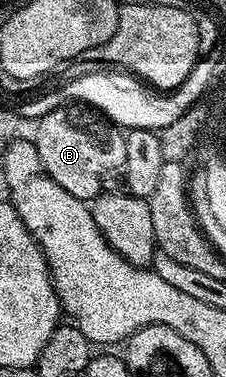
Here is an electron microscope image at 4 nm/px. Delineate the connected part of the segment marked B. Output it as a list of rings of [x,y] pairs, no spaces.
[[[65,109],[48,112],[38,119],[39,127],[34,141],[36,152],[40,152],[40,164],[64,188],[64,192],[72,192],[80,201],[89,203],[103,193],[102,181],[106,178],[106,150],[86,130],[81,130],[66,115]]]

